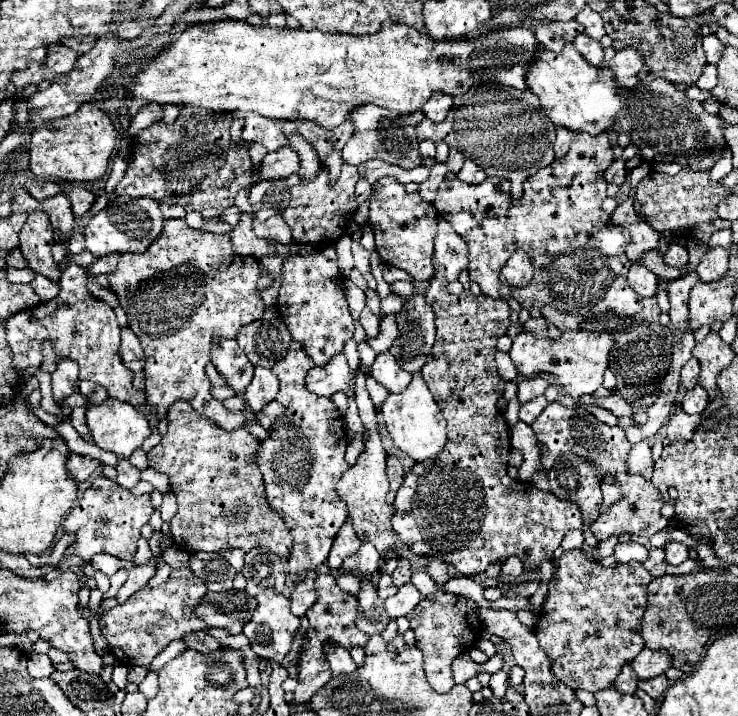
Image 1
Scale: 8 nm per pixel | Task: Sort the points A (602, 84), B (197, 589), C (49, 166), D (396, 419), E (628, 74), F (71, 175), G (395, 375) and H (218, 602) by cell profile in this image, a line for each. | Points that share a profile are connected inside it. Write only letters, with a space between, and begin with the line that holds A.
A
B
C F
D
E
G
H

